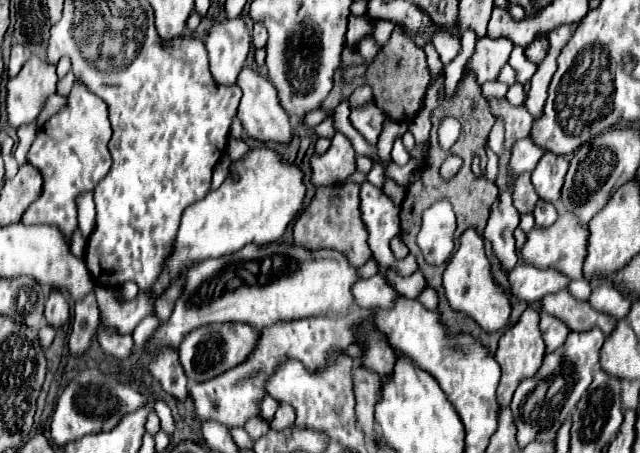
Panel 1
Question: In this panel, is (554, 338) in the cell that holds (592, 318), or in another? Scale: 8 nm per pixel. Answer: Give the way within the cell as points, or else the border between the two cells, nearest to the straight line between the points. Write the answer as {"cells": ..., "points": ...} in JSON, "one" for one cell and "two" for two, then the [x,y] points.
{"cells":"two","points":[[542,311],[547,312],[547,315],[554,315],[557,319],[563,320],[563,323],[566,323],[567,327],[571,331]]}

